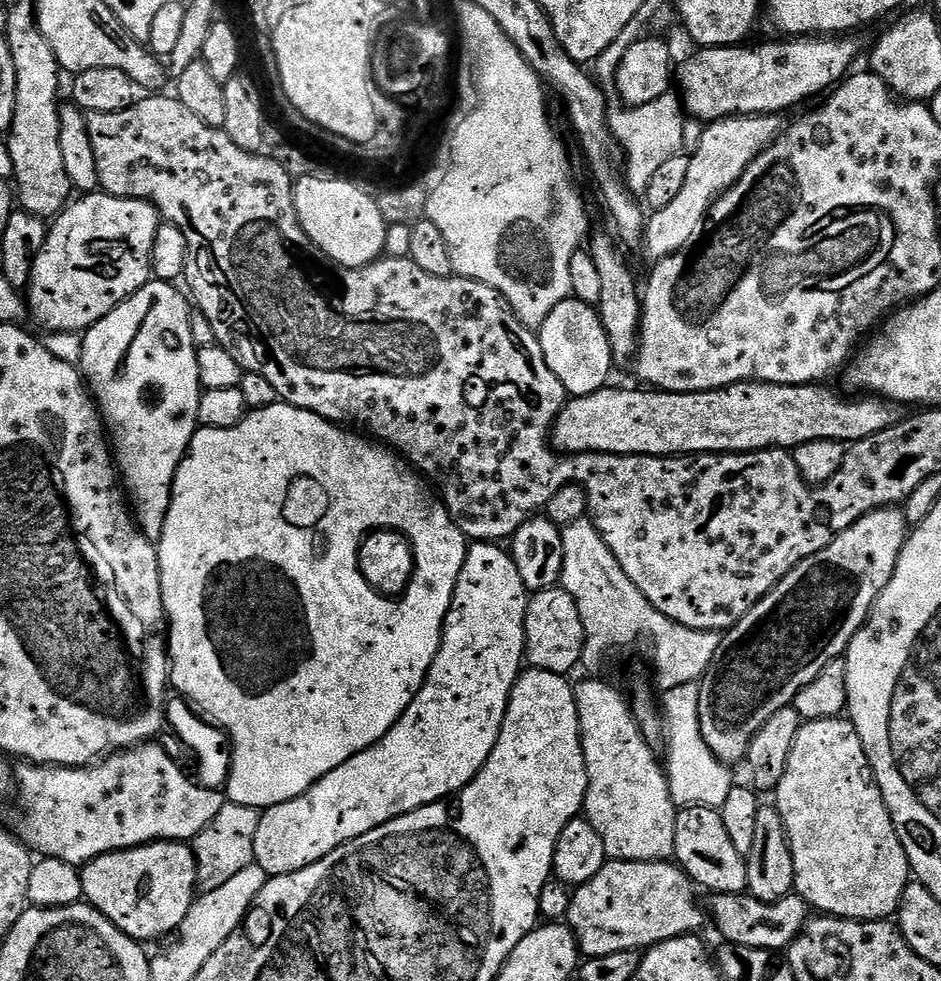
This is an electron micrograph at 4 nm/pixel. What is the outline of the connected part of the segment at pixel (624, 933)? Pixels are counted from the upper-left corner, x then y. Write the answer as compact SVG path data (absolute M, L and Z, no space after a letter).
M608 860L590 882L579 885L573 891L570 910L566 923L576 935L581 953L585 957L618 954L622 950L647 950L655 944L673 940L679 936L690 936L699 933L700 927L706 924L706 912L696 901L697 889L680 865L667 860L654 862L626 862L625 860Z

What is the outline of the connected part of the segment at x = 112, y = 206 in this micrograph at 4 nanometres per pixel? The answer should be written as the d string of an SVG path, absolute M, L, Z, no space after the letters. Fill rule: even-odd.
M97 190L81 195L79 198L73 199L68 207L51 221L48 228L48 236L44 240L44 245L40 253L36 255L35 262L32 264L32 273L28 279L26 289L26 308L32 311L32 316L38 323L44 327L45 333L49 332L79 332L81 334L94 327L103 316L110 314L110 310L118 307L123 300L128 300L134 295L142 285L153 279L152 275L152 255L154 254L154 236L158 234L162 217L157 212L154 205L149 200L127 200L126 198L118 198L117 196L109 196L103 190Z

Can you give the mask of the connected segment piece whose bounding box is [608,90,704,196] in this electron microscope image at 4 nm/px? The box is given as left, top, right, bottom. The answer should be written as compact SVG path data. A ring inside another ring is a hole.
M672 90L641 107L630 108L621 104L611 107L608 124L625 152L625 180L628 188L638 196L644 194L655 171L663 163L670 162L670 158L679 156L684 151L695 151L704 129L701 121L691 118L686 120L681 97ZM684 120L687 122L685 125Z

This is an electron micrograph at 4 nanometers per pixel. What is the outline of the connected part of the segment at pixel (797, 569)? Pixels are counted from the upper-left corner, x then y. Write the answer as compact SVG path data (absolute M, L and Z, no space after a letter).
M899 507L879 508L862 518L858 518L858 522L854 522L854 526L842 530L842 534L838 534L838 538L834 538L834 542L830 542L830 546L826 546L826 550L818 550L818 554L798 562L798 566L794 566L794 570L790 570L790 574L786 574L786 578L782 578L782 582L778 582L778 586L774 586L774 590L770 590L770 594L766 594L766 598L759 600L734 627L723 633L723 640L721 645L718 646L718 652L714 654L712 665L699 681L702 736L706 738L706 744L710 746L712 753L723 764L736 766L739 760L741 763L748 755L750 742L754 742L754 734L758 734L758 730L762 730L762 726L778 710L793 707L796 702L796 696L802 690L802 686L810 686L810 682L814 682L814 678L818 678L818 674L822 674L822 669L825 668L826 662L834 662L843 657L854 638L854 634L858 634L860 627L868 620L868 615L872 613L872 607L882 594L882 590L886 590L886 586L898 566L898 558L904 549L904 541L908 539L909 535L910 525L906 522L903 511Z

